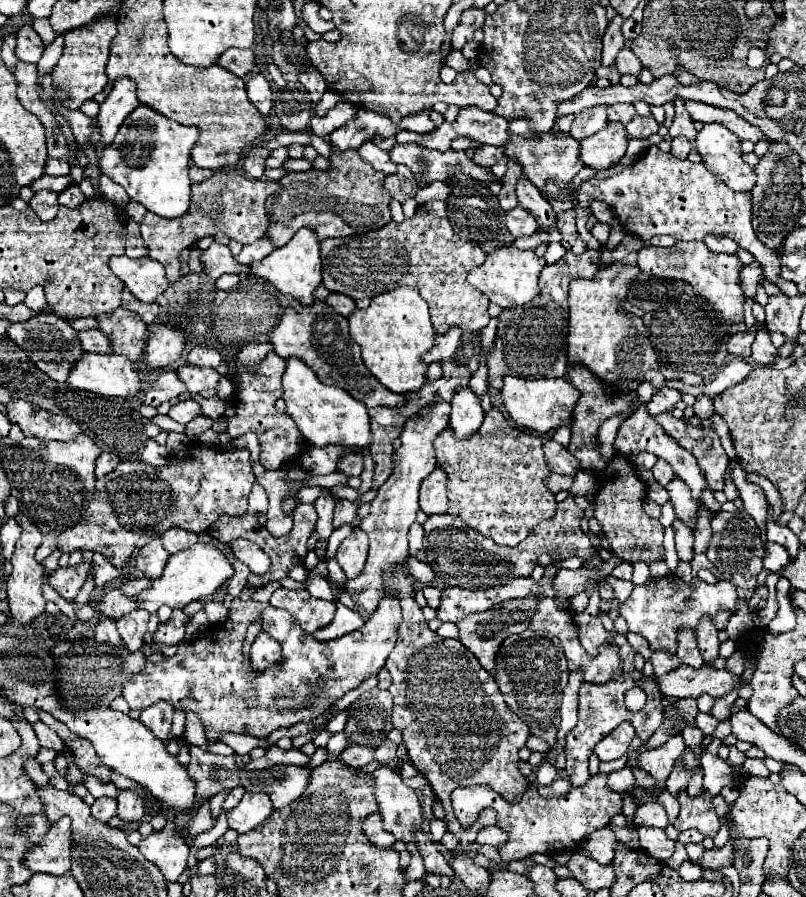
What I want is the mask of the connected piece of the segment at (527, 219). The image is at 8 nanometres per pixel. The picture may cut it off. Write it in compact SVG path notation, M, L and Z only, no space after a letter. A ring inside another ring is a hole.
M516 207L512 211L506 213L506 227L514 237L524 237L524 235L532 235L538 231L538 223L532 217L530 211L526 211L524 207Z

